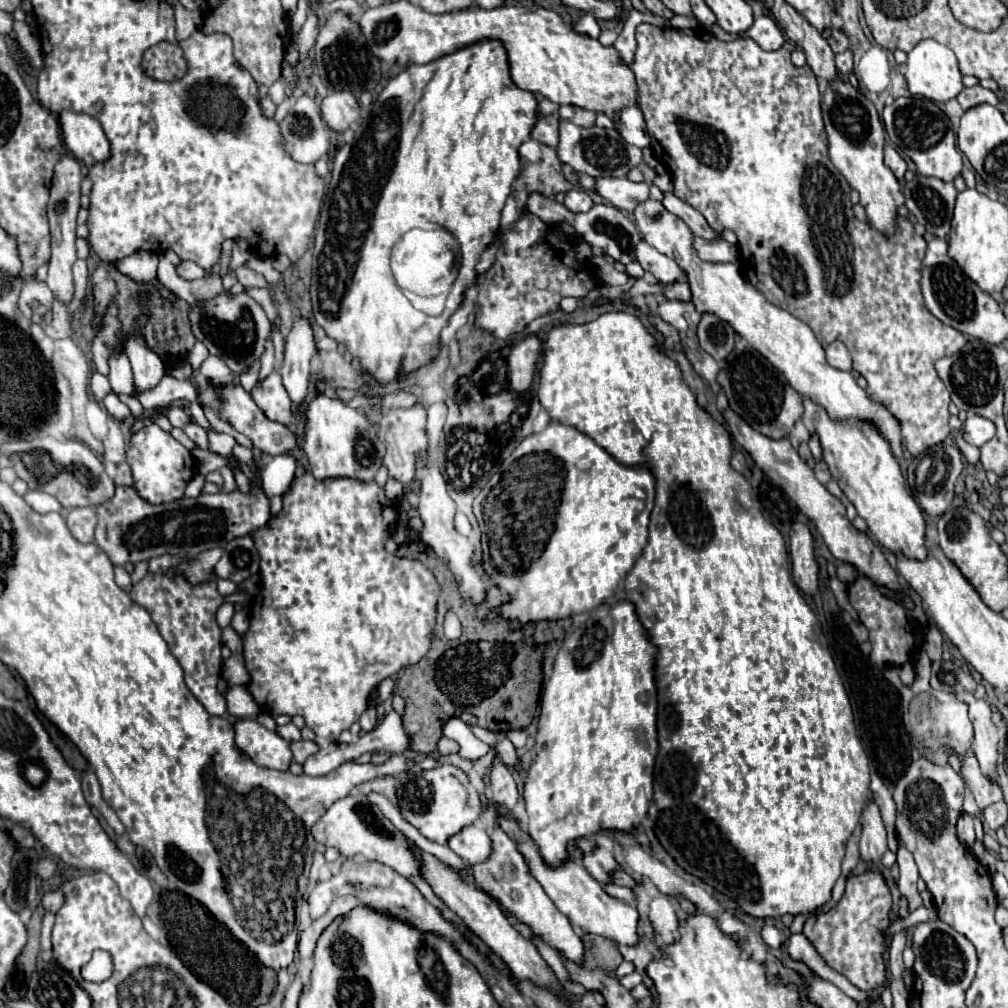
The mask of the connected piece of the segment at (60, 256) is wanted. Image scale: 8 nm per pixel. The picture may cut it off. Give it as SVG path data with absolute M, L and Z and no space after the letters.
M62 156L54 166L50 200L48 200L48 220L50 220L50 234L52 234L52 258L48 268L46 284L54 292L56 298L62 302L70 302L74 296L74 282L72 282L72 264L76 262L76 216L80 210L80 164L74 156Z

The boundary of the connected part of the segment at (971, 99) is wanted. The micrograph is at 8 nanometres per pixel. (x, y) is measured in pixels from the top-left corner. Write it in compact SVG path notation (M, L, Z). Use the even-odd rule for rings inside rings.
M978 84L978 86L972 86L972 88L964 88L964 90L958 94L958 102L960 102L960 106L962 106L964 110L968 110L968 108L978 106L978 104L984 104L984 102L996 106L996 104L998 104L998 98L996 98L996 94L994 94L992 90L982 88L982 86Z

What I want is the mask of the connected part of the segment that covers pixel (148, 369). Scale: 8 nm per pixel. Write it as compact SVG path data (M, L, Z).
M134 334L126 340L126 356L130 358L132 372L134 372L134 392L146 392L158 386L162 376L166 374L164 362L152 352L142 346L142 338L134 338Z

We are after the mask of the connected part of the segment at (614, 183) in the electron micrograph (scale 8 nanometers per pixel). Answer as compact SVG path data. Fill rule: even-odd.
M600 176L596 178L594 190L612 206L624 212L632 212L638 202L648 198L648 184L646 182L630 182L628 178L614 178L614 176Z

